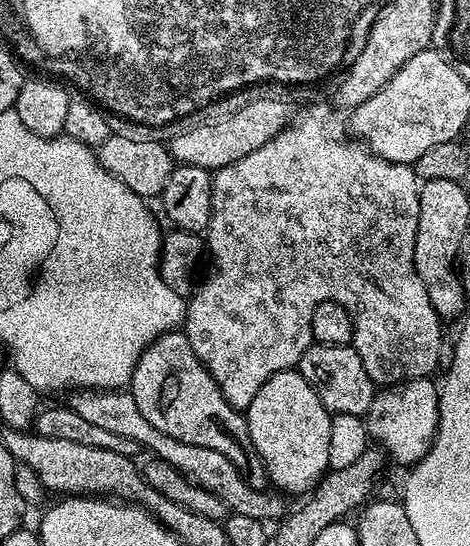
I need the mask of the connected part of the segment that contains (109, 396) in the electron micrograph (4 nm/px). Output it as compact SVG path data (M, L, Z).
M122 389L74 391L69 394L69 397L70 408L76 411L76 415L81 415L87 423L93 423L103 431L112 431L112 435L132 439L143 450L151 449L150 453L159 461L176 467L180 475L204 487L204 491L212 491L212 495L224 499L227 510L231 514L248 515L254 522L262 523L262 521L274 520L277 522L287 512L286 505L278 498L281 496L277 492L265 493L267 491L265 488L249 485L244 475L240 475L240 471L236 471L236 467L232 467L232 463L224 459L220 451L212 451L212 447L200 447L192 441L172 439L172 435L164 435L164 431L152 427L152 423L148 423L148 419L140 415L140 407L136 407L136 399L129 391Z

